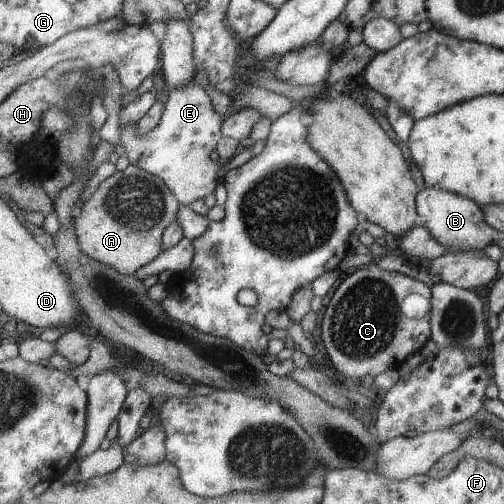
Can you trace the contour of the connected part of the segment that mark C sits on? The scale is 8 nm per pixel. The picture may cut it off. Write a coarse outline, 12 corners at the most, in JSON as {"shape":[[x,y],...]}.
{"shape":[[381,269],[348,275],[326,307],[322,339],[347,377],[397,370],[431,340],[409,316],[427,284]]}

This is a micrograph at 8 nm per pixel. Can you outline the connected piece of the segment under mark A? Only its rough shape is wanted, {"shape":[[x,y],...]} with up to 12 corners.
{"shape":[[130,163],[74,224],[83,254],[133,276],[163,252],[177,196]]}

